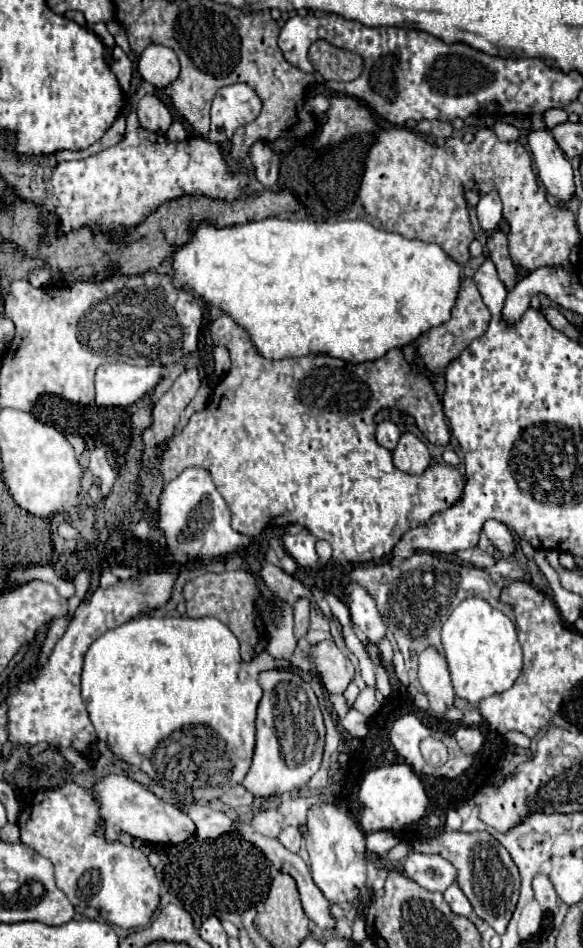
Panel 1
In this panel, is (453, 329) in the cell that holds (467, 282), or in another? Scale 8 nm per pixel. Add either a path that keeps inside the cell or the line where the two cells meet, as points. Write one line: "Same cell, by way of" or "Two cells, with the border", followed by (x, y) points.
Same cell, by way of (462, 314)

